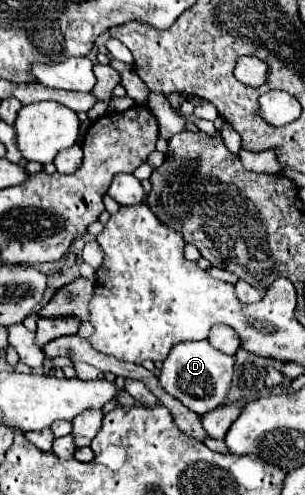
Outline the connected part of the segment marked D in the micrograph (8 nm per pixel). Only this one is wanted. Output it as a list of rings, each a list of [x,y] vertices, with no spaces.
[[[208,340],[182,342],[176,344],[176,348],[172,348],[168,358],[164,360],[160,372],[160,384],[168,394],[178,398],[188,410],[202,416],[204,412],[210,412],[226,402],[228,388],[232,384],[232,366],[234,356],[216,350]]]

